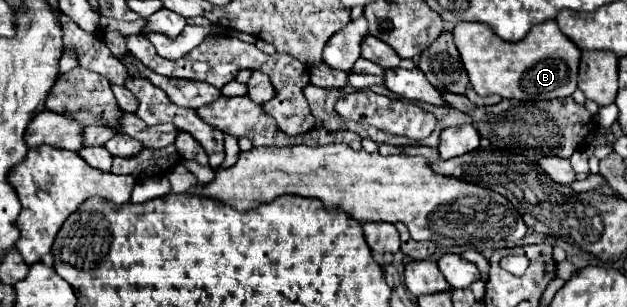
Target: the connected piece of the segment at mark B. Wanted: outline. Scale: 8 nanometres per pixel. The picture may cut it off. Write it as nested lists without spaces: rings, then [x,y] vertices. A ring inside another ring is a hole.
[[[546,21],[528,31],[518,43],[500,39],[488,25],[460,22],[452,31],[462,63],[470,75],[470,83],[478,95],[500,95],[502,99],[540,101],[570,97],[576,91],[576,75],[580,51],[572,47],[570,39],[558,29],[556,21]]]

